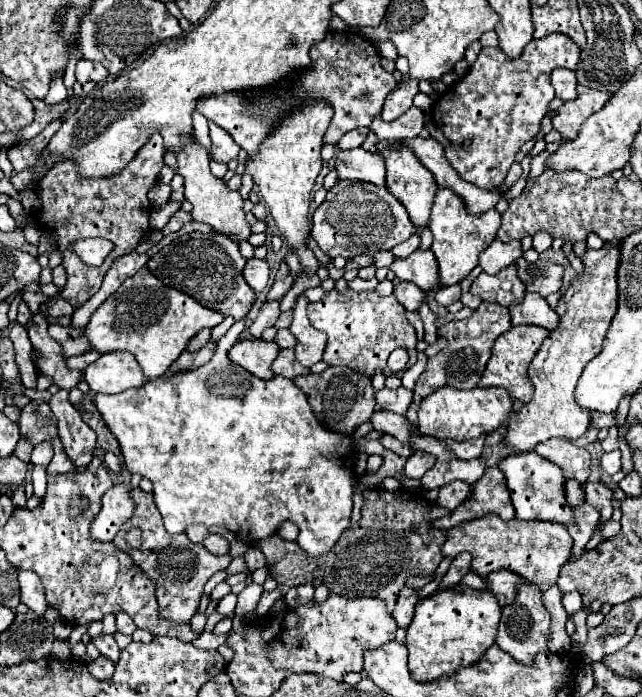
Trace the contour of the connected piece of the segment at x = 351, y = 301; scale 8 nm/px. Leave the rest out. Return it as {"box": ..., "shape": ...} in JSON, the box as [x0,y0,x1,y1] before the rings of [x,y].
{"box":[308,290,416,378],"shape":[[[330,290],[320,302],[308,304],[308,318],[316,330],[328,334],[328,344],[324,350],[324,362],[328,366],[348,366],[372,378],[376,370],[382,370],[384,376],[392,376],[386,366],[386,360],[394,348],[406,348],[410,354],[410,366],[416,362],[416,330],[404,316],[404,306],[390,296],[378,296],[374,290],[354,292],[346,290],[338,294]]]}

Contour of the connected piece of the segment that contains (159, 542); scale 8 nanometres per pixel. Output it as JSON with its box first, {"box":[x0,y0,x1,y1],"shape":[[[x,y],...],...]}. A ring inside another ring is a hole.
{"box":[114,488,232,622],"shape":[[[134,488],[130,492],[130,496],[136,504],[136,510],[134,510],[134,516],[130,518],[130,522],[126,522],[122,526],[122,530],[116,534],[114,544],[118,546],[118,550],[130,554],[130,558],[136,560],[136,564],[148,574],[148,578],[154,580],[160,616],[166,620],[172,620],[172,622],[190,622],[190,618],[198,610],[198,602],[202,598],[204,584],[208,582],[208,578],[212,574],[226,570],[232,558],[228,554],[216,556],[210,550],[206,550],[202,544],[192,544],[186,534],[176,534],[176,536],[166,534],[162,516],[158,514],[158,508],[154,506],[154,498],[150,492]],[[132,526],[142,530],[142,550],[134,550],[124,542],[124,534]]]}

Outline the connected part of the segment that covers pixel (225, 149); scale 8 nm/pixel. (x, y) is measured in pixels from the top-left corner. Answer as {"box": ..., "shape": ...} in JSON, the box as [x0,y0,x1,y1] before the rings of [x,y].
{"box":[208,122,240,162],"shape":[[[208,122],[210,126],[210,158],[216,162],[230,162],[232,158],[238,156],[240,146],[230,138],[230,134],[226,134],[226,130],[222,130],[220,126],[214,126],[214,122]]]}

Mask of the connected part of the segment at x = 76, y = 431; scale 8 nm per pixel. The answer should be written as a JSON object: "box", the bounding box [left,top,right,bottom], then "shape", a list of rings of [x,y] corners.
{"box":[48,390,96,468],"shape":[[[58,390],[50,398],[48,404],[50,404],[54,416],[58,418],[58,434],[64,444],[66,454],[78,468],[88,466],[94,456],[94,444],[96,444],[94,430],[90,430],[82,422],[80,412],[70,404],[68,390]]]}

